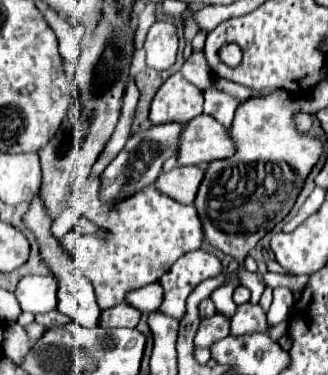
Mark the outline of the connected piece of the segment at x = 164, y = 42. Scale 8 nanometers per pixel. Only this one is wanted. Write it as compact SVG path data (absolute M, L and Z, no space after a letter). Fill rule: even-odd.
M154 22L148 30L146 42L146 62L154 70L168 70L176 62L178 36L172 22Z

